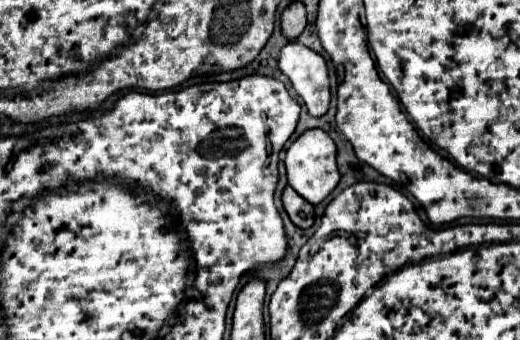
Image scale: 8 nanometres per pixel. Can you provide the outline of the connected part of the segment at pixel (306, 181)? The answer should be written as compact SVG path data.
M322 129L304 131L286 151L284 163L288 171L288 183L294 187L298 195L302 195L312 205L322 203L336 189L340 181L340 173L336 167L336 145Z

